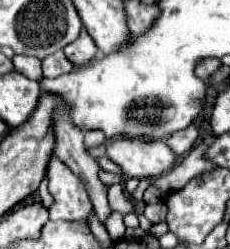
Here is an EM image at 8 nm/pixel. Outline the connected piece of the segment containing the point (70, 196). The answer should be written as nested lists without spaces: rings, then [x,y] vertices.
[[[54,153],[50,155],[46,167],[46,179],[50,185],[50,193],[54,195],[54,205],[50,207],[50,219],[86,221],[92,211],[92,203],[88,199],[84,183]]]

